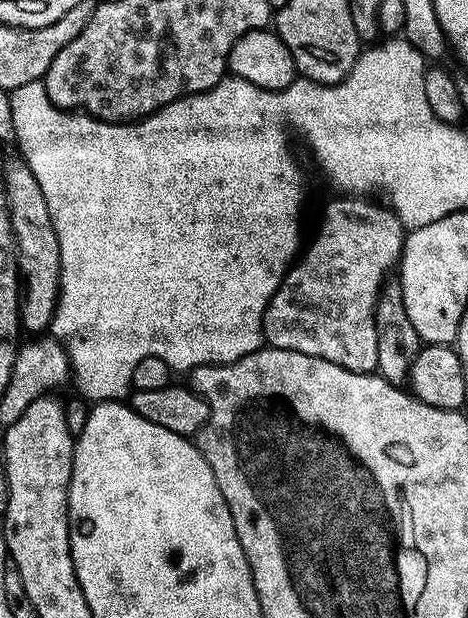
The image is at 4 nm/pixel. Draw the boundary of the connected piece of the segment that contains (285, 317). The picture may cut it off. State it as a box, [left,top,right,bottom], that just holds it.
[263,196,403,374]

